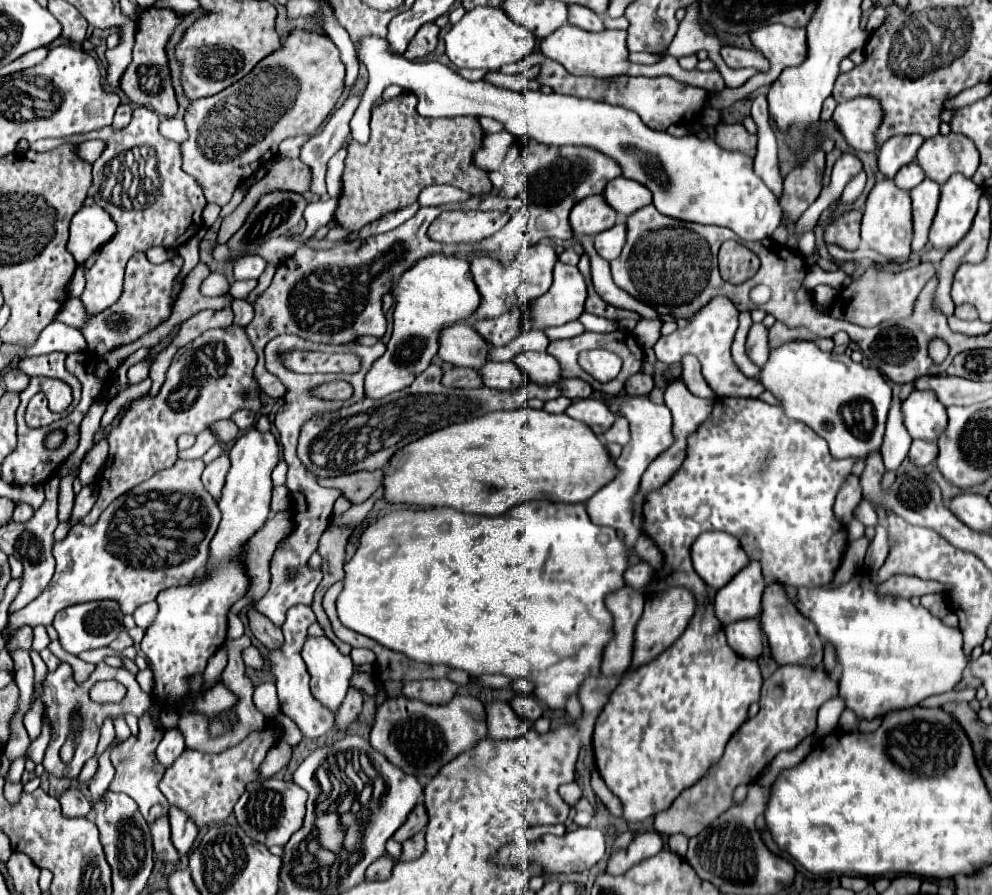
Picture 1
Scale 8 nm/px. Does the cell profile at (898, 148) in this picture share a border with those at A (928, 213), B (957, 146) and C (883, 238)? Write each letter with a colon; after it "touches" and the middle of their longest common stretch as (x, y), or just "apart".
A: apart
B: touches (918, 149)
C: touches (887, 177)

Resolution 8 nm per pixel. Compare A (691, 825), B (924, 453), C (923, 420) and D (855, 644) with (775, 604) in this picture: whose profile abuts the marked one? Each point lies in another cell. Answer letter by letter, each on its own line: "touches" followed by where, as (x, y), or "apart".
A: touches (800, 665)
B: apart
C: apart
D: touches (810, 621)

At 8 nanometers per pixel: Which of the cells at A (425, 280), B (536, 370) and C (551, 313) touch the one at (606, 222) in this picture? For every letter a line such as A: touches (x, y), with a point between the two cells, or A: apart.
A: apart
B: apart
C: apart

